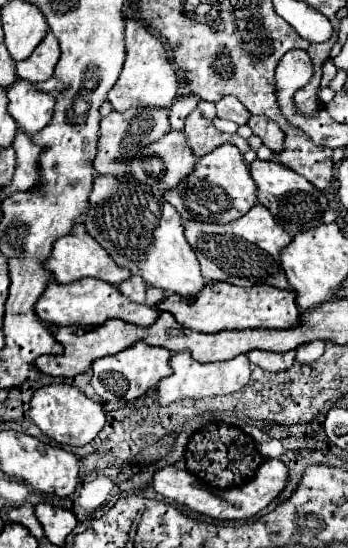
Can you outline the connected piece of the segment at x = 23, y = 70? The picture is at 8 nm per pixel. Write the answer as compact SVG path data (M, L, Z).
M47 33L45 39L37 45L37 49L25 59L17 63L17 75L25 81L39 83L53 77L53 69L59 61L59 43L53 33Z

